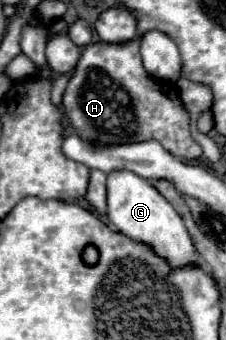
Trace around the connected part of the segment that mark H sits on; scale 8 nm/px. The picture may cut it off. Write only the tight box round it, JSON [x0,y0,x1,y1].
[63,37,203,159]

